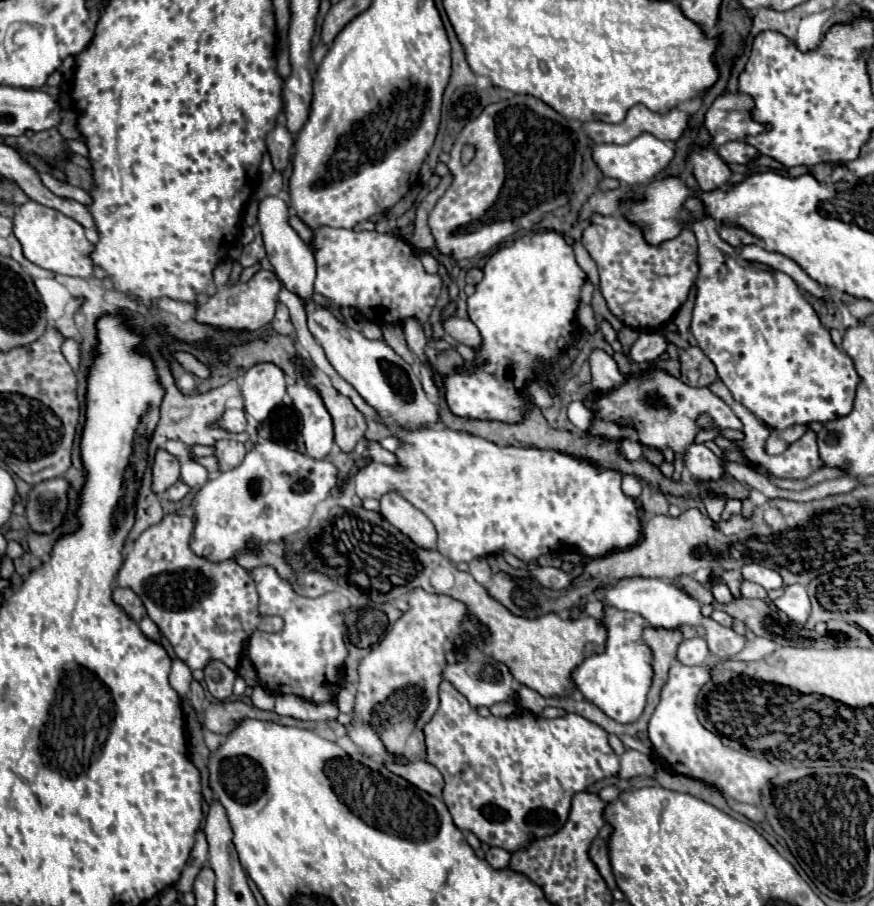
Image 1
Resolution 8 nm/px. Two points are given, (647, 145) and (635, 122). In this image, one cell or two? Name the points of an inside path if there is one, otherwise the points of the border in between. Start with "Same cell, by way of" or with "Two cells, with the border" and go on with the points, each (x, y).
Two cells, with the border (593, 144), (614, 143), (624, 145), (645, 133), (652, 134), (652, 136), (656, 136), (656, 138), (664, 142), (674, 144)

